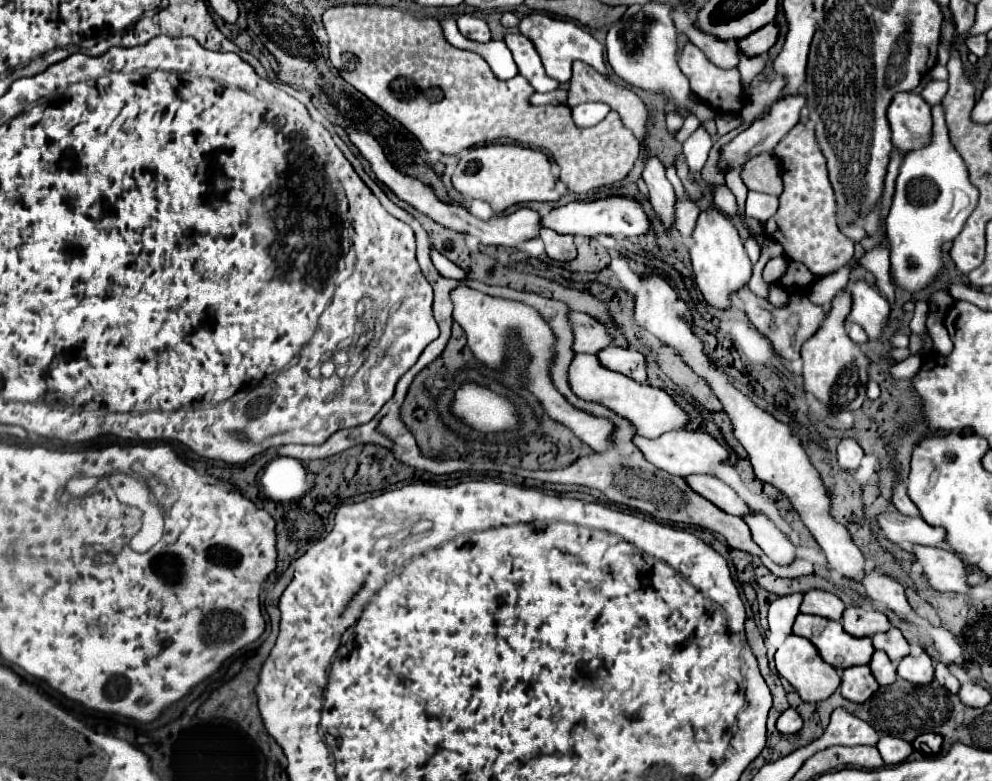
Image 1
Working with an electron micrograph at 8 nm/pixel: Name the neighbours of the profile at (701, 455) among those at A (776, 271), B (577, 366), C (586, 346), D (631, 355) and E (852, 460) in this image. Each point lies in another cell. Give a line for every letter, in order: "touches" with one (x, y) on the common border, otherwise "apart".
A: apart
B: touches (661, 434)
C: apart
D: apart
E: apart

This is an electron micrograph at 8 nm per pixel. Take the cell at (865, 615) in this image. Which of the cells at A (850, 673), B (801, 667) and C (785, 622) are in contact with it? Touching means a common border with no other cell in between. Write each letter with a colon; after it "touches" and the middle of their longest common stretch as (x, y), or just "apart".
A: apart
B: apart
C: apart

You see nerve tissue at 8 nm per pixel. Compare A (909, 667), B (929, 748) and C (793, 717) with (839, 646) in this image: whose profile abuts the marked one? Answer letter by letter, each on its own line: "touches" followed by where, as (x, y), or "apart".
A: apart
B: apart
C: apart

